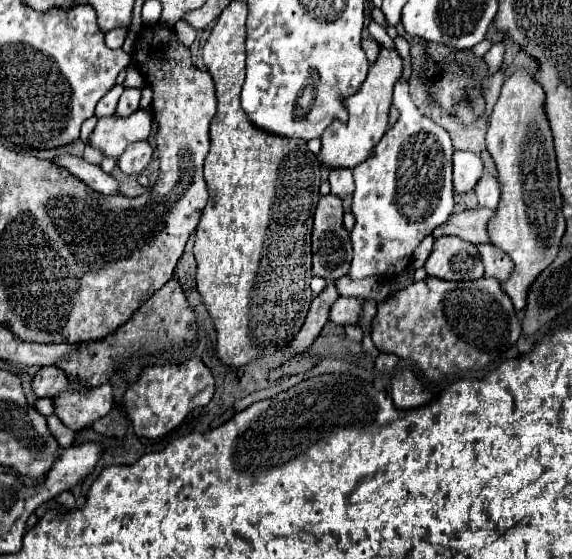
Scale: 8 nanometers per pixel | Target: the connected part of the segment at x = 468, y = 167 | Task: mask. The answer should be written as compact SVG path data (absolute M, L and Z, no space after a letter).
M466 151L454 153L454 191L456 193L470 193L478 185L484 173L484 161Z

